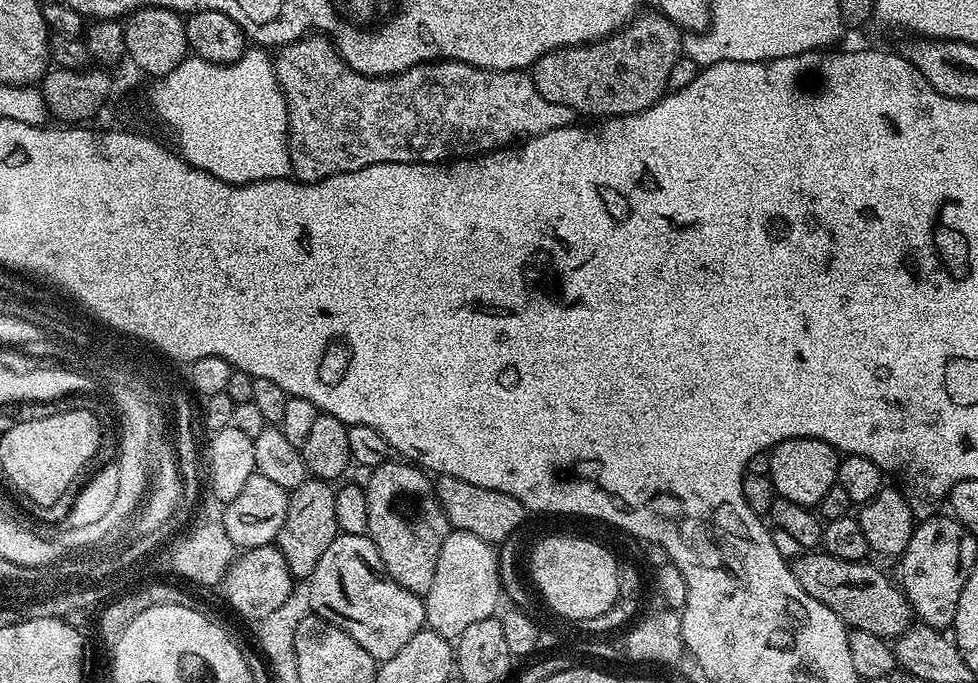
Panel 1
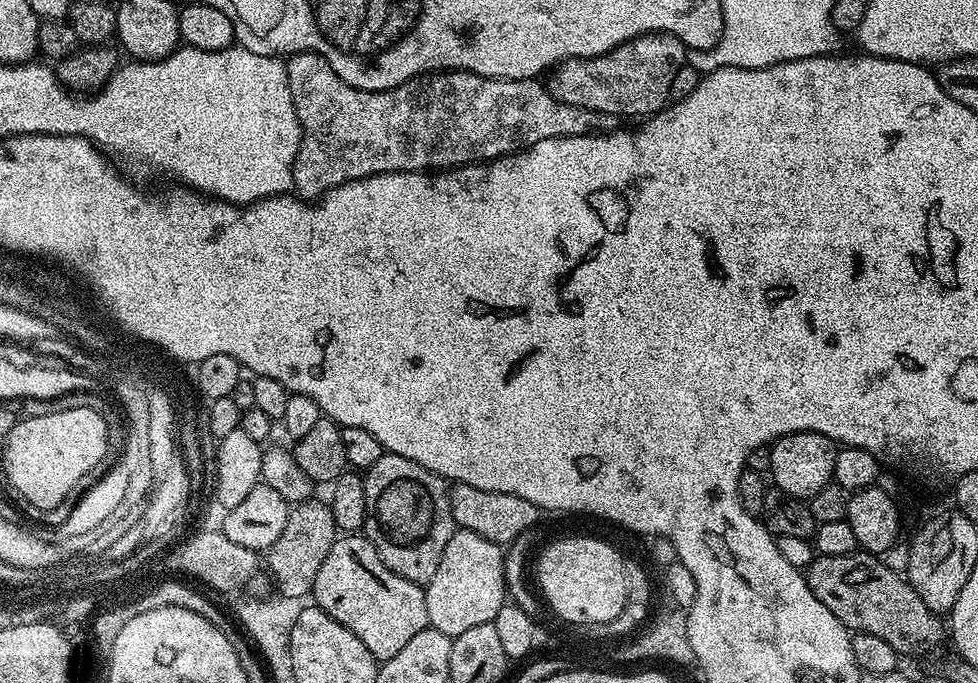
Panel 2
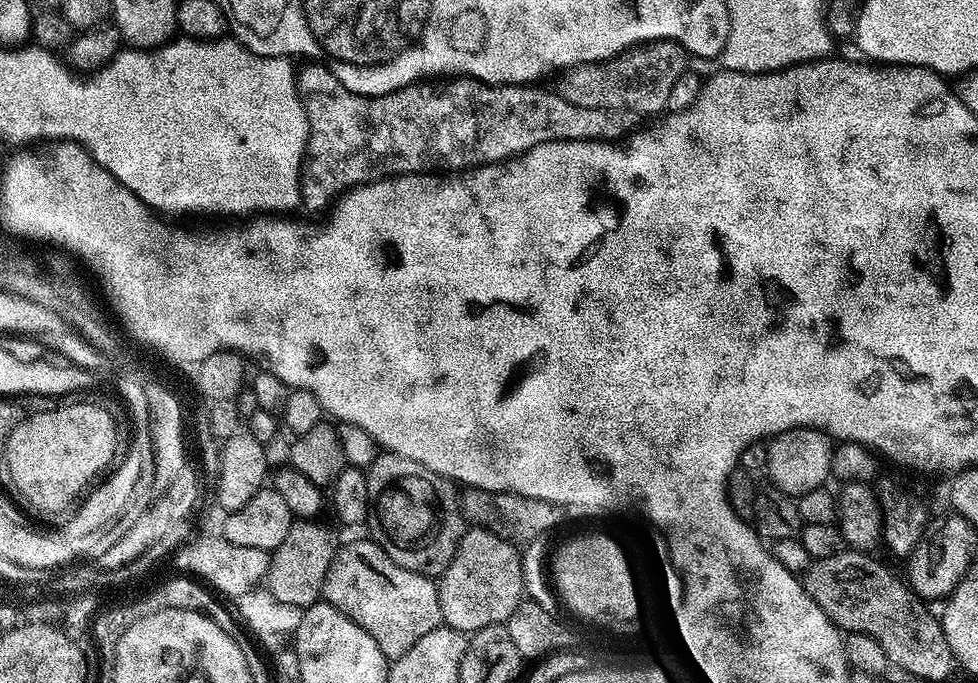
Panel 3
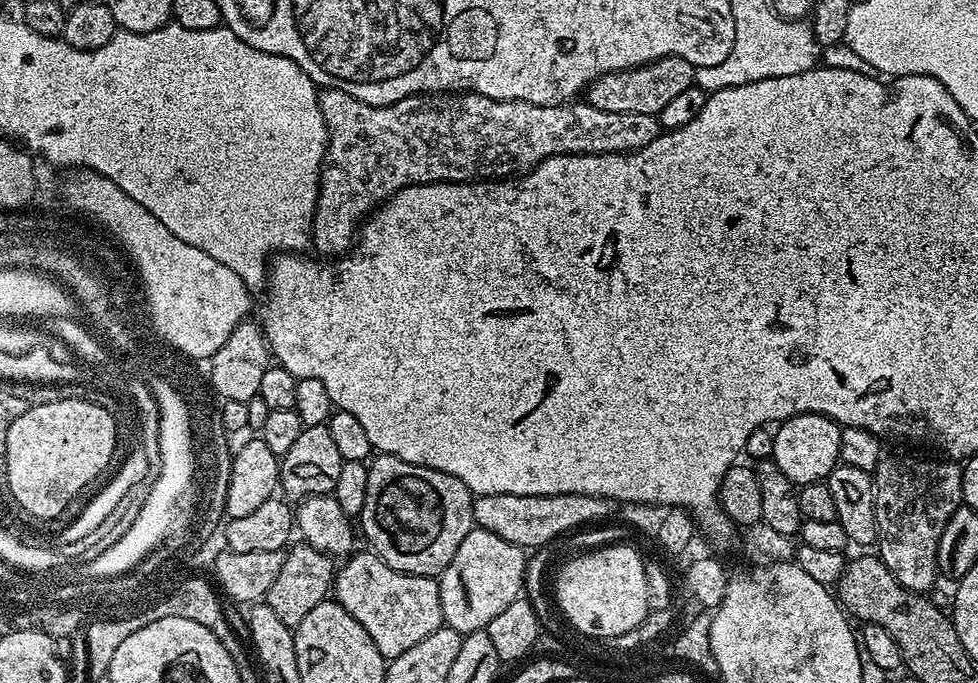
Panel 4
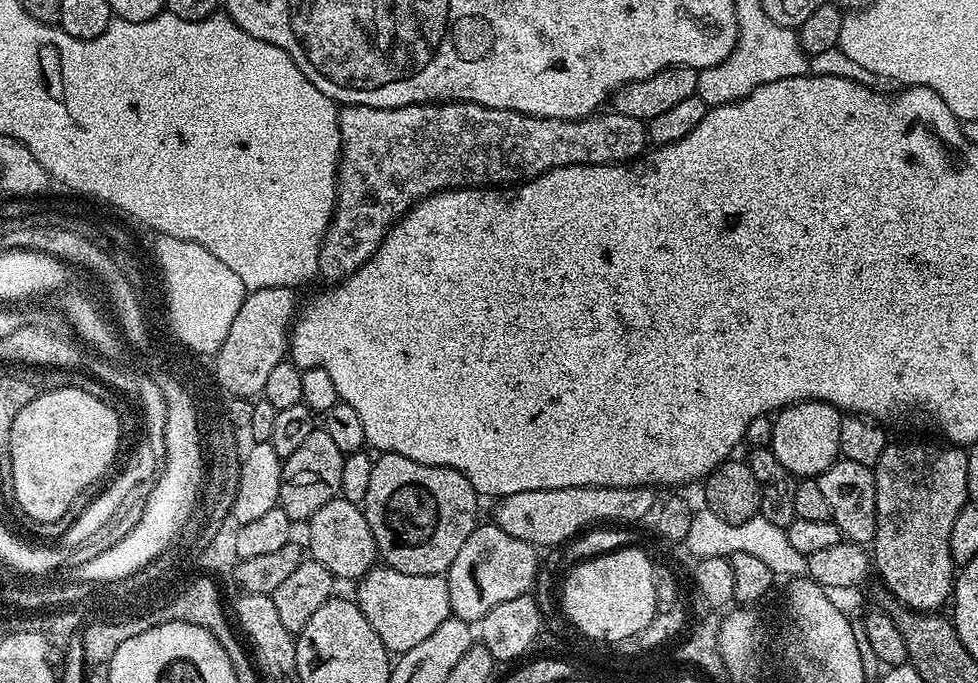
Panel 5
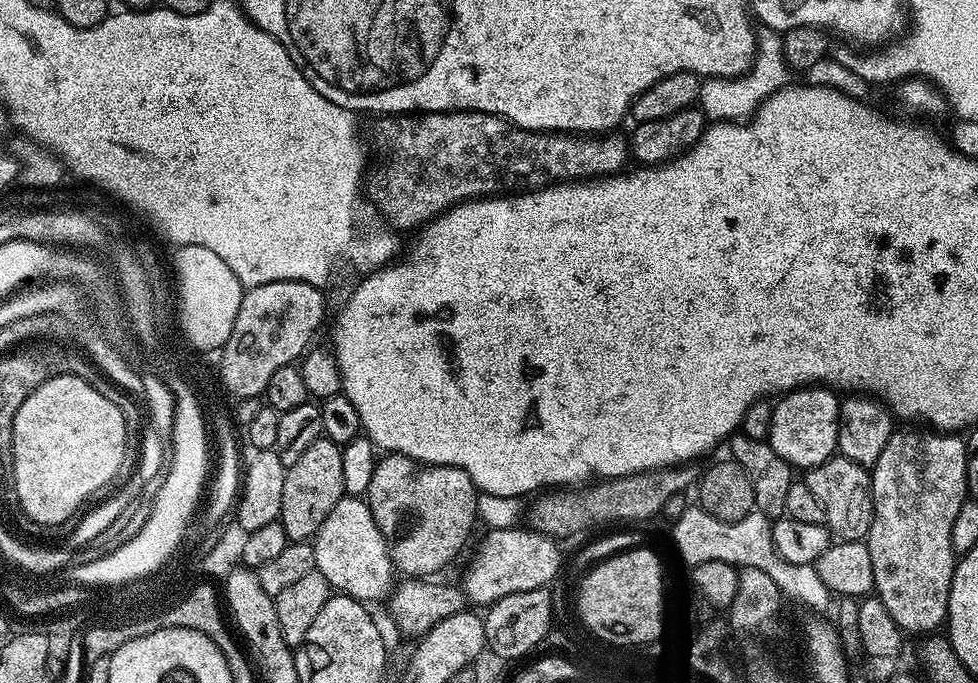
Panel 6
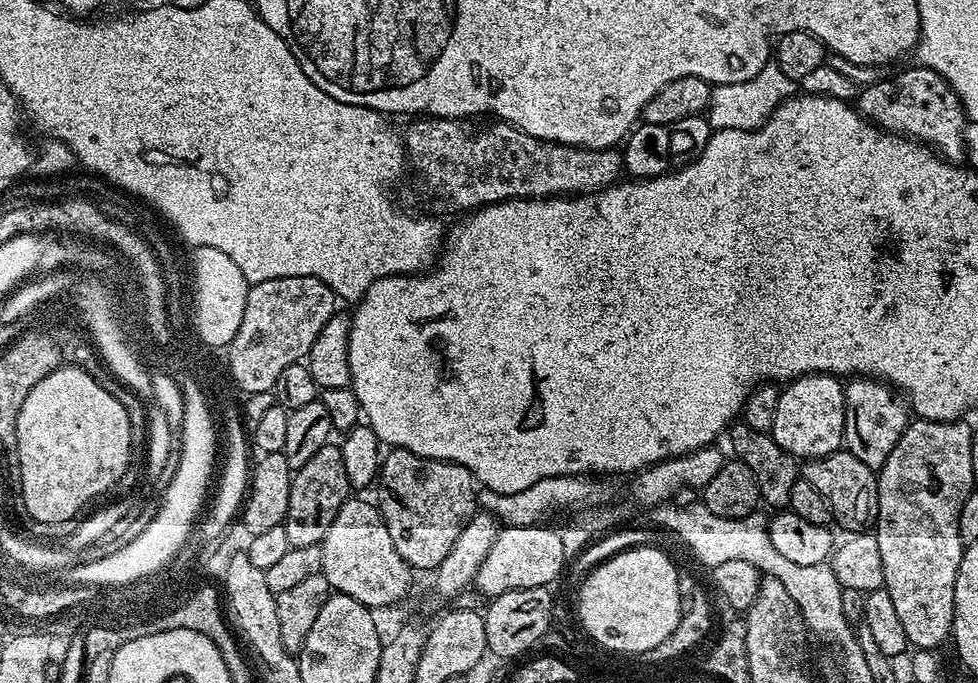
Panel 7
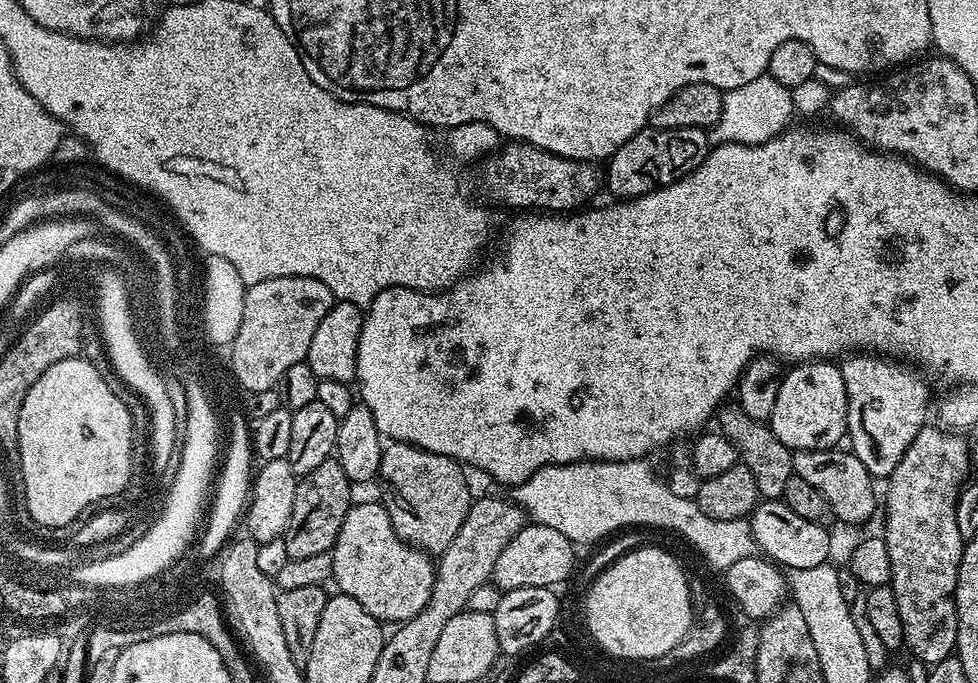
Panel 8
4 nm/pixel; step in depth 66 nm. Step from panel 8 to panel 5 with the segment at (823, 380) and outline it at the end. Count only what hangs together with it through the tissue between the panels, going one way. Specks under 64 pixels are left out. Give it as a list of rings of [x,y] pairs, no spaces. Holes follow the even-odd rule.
[[[803,400],[797,404],[790,404],[787,408],[780,409],[775,413],[772,420],[772,442],[771,449],[774,458],[786,466],[793,476],[797,478],[815,478],[821,476],[824,471],[840,456],[840,443],[838,442],[838,430],[842,413],[839,408],[830,406],[821,400]]]

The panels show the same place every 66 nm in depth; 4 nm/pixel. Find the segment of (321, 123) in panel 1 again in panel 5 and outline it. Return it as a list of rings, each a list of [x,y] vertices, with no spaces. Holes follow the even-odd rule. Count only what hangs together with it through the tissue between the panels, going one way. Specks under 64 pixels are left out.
[[[454,100],[451,102],[429,102],[427,104],[407,104],[406,106],[398,106],[397,108],[375,108],[374,106],[362,106],[361,104],[349,104],[339,109],[340,113],[340,169],[336,172],[336,209],[332,211],[332,220],[328,224],[328,229],[324,232],[324,241],[320,243],[320,253],[318,254],[318,266],[320,267],[319,275],[325,276],[328,282],[339,282],[348,279],[352,276],[371,256],[374,255],[381,240],[388,235],[393,224],[408,211],[412,205],[418,203],[420,200],[425,200],[427,196],[432,196],[436,192],[446,192],[453,188],[482,188],[485,186],[516,186],[525,180],[530,180],[534,176],[541,176],[543,172],[548,172],[551,168],[561,168],[562,166],[570,166],[571,164],[623,164],[627,161],[637,159],[644,155],[646,149],[649,147],[650,141],[648,138],[648,130],[645,121],[627,116],[615,110],[600,110],[590,116],[583,116],[581,120],[559,120],[558,118],[542,118],[541,116],[527,116],[521,112],[514,110],[498,110],[490,106],[482,106],[481,104],[474,104],[462,100]]]

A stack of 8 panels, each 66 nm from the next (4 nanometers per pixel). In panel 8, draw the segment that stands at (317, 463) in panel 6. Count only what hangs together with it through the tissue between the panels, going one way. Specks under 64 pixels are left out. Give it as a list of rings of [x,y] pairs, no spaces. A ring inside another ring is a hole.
[[[334,458],[314,466],[310,474],[297,479],[294,510],[290,514],[288,528],[282,537],[286,542],[289,560],[311,558],[313,554],[332,551],[336,545],[338,530],[342,530],[342,522],[354,503],[352,491],[354,491],[352,481],[346,478],[346,470],[342,470],[342,466]]]

